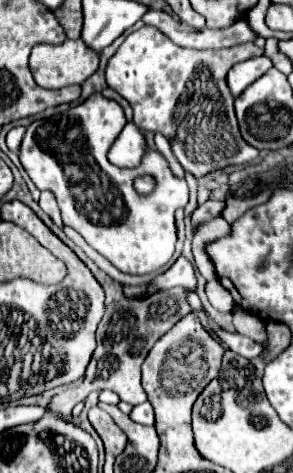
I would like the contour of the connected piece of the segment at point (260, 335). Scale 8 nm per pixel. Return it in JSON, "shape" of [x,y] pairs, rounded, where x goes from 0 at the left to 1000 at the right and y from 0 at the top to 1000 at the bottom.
{"shape":[[[799,662],[799,691],[812,704],[901,725],[908,721],[908,683],[846,662]]]}

